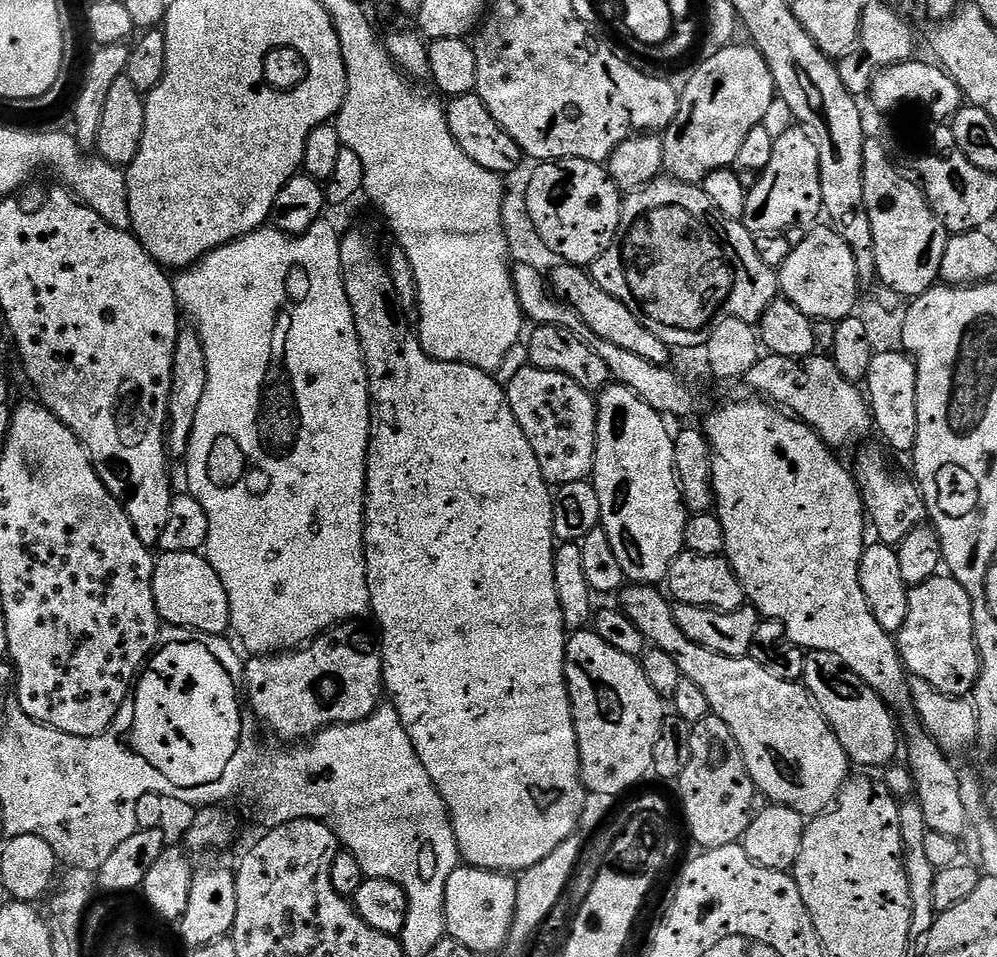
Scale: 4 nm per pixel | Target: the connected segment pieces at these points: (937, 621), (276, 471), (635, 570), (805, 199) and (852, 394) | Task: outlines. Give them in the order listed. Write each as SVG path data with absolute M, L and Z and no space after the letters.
M937 574L908 590L908 613L898 633L903 666L947 696L967 697L980 676L980 656L972 641L972 599L952 576Z
M321 218L316 224L310 226L304 235L288 235L281 232L279 227L265 226L259 228L257 232L251 232L240 240L234 240L230 244L221 244L208 253L203 260L185 268L179 273L180 277L175 277L174 287L176 289L177 301L185 309L200 308L200 325L198 331L201 340L204 341L204 353L206 354L206 370L208 371L208 381L206 382L206 394L202 394L202 406L198 406L198 418L194 420L194 430L192 437L188 439L188 488L187 491L206 510L206 518L210 518L210 534L206 545L206 559L218 575L222 586L228 595L230 602L230 614L232 622L231 631L240 635L240 640L252 651L252 654L279 654L285 650L296 650L307 645L316 639L321 632L327 632L329 628L334 628L338 624L355 621L355 616L367 613L370 608L370 590L368 589L368 571L364 561L364 498L366 495L366 485L368 483L368 435L372 429L372 398L368 394L368 367L364 365L364 349L360 346L360 335L356 329L356 319L352 313L352 307L348 301L348 295L344 292L344 278L340 275L340 236L332 224L327 224L327 219Z
M615 382L609 383L596 400L596 457L590 482L598 494L600 527L608 533L610 546L614 546L614 558L618 558L618 566L622 566L632 584L656 586L667 581L672 561L685 551L684 531L690 513L684 506L676 479L675 442L673 433L668 433L667 423L669 421L638 398L634 390Z
M792 127L796 128L788 128L776 136L770 166L766 166L756 185L748 189L748 201L742 223L753 234L784 232L787 228L807 229L819 221L816 219L821 219L824 203L818 146L803 127Z
M771 354L761 355L749 370L746 383L757 397L809 424L833 450L848 448L873 431L872 413L865 393L842 374L824 354L813 354L803 360L791 360Z

